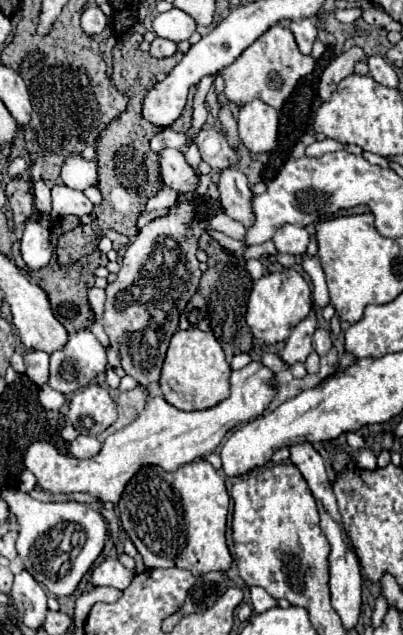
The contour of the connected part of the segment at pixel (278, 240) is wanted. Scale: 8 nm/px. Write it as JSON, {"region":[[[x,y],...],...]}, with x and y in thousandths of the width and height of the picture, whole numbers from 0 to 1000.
{"region":[[[705,353],[700,359],[690,359],[675,375],[690,397],[710,397],[710,400],[730,400],[730,403],[759,397],[764,378],[769,378],[764,362],[744,359],[744,356],[725,356],[725,353]]]}

